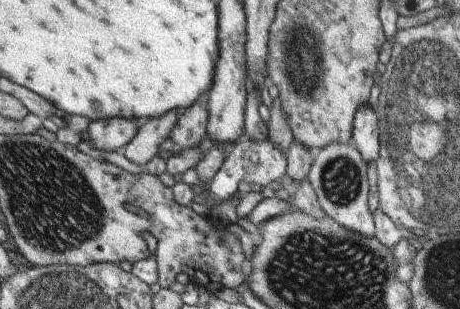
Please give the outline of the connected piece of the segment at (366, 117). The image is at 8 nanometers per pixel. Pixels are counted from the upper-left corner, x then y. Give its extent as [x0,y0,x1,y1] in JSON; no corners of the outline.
[350,103,379,165]

